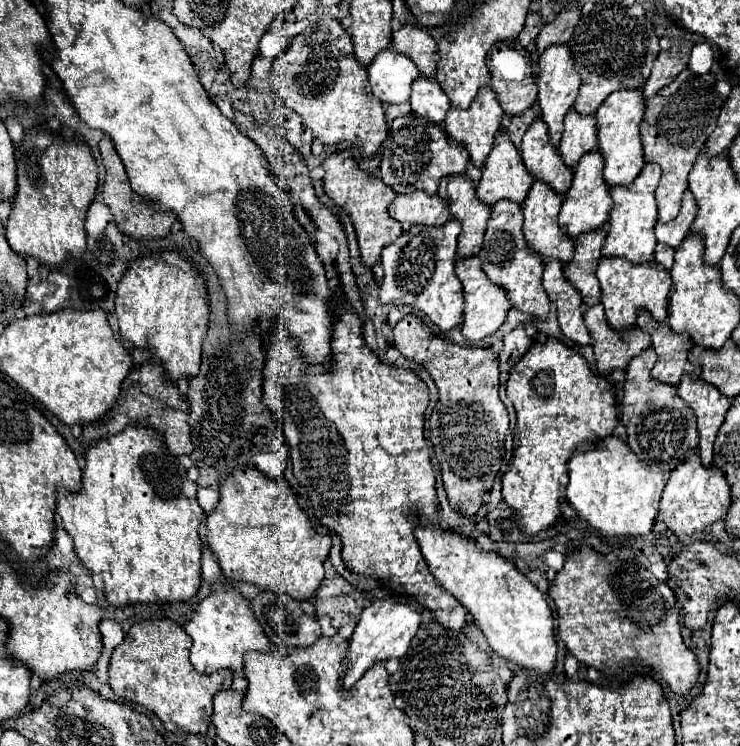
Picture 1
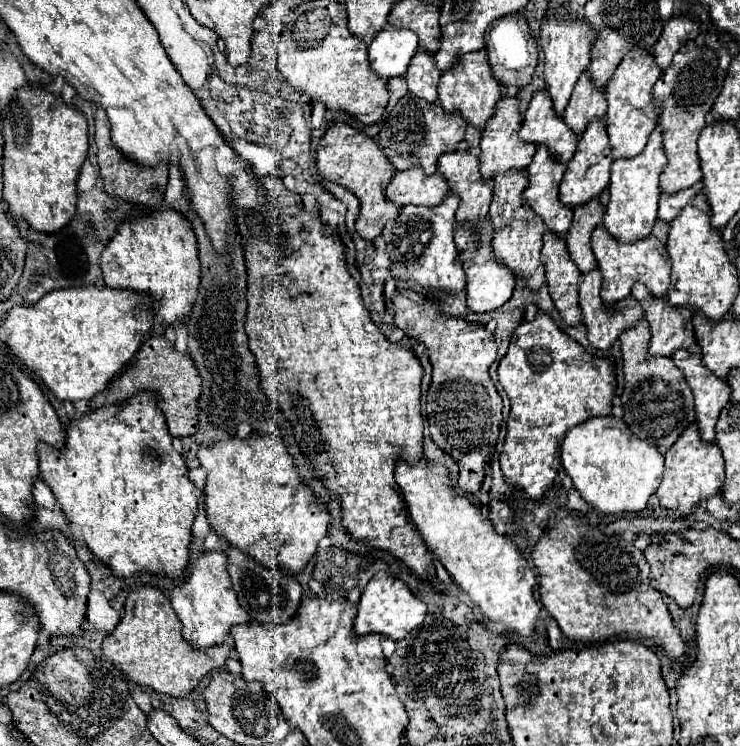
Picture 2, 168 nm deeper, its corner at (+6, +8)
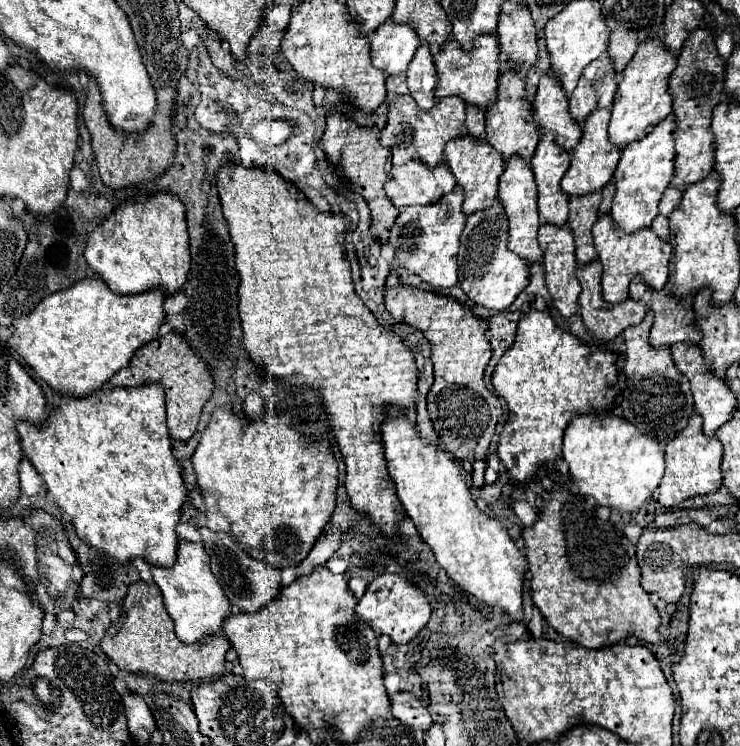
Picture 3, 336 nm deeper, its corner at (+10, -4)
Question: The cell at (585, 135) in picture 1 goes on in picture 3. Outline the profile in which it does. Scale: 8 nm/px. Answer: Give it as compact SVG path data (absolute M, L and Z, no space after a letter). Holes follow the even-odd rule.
M601 54L583 70L577 88L569 98L569 114L577 124L583 124L595 108L611 108L615 90L617 82L611 60L607 54Z

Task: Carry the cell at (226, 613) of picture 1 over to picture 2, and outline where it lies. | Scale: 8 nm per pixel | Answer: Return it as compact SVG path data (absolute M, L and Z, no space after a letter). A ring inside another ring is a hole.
M217 550L201 552L197 556L193 566L189 566L187 578L171 590L171 604L183 624L183 638L193 648L209 648L213 644L223 644L233 624L249 622L247 612L239 606L237 596L231 588L231 580L227 574L227 556Z

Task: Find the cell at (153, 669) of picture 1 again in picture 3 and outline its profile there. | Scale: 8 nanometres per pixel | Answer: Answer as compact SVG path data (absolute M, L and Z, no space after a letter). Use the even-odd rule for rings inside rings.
M135 582L129 586L121 616L111 624L101 640L101 650L117 664L119 670L131 674L151 674L161 682L189 682L221 676L225 672L225 652L231 648L225 636L209 636L207 642L183 644L173 632L163 596L155 584Z

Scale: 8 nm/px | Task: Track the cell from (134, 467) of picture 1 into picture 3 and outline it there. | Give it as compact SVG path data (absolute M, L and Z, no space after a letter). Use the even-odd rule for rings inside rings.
M145 384L145 386L137 386L137 388L113 388L109 392L99 390L99 392L93 392L91 396L85 396L85 398L63 396L59 402L59 408L51 412L51 416L47 418L47 422L43 426L17 424L17 432L19 432L21 446L23 446L27 460L37 468L37 472L41 474L41 478L47 484L49 494L59 504L59 508L71 518L71 524L73 524L77 536L85 544L97 548L101 554L111 558L113 564L127 564L127 562L133 562L135 558L143 558L151 566L161 566L161 568L167 568L167 566L171 568L175 564L175 558L177 558L175 554L177 554L177 546L179 546L177 524L181 520L181 508L187 500L187 488L183 484L181 466L171 454L171 438L169 438L167 424L165 424L165 394L159 384Z

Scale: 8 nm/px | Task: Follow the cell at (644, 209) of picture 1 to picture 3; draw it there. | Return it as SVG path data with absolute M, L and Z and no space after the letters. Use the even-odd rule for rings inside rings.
M667 116L645 138L623 148L621 160L613 174L617 192L611 206L611 218L613 218L615 230L627 232L627 234L639 232L643 228L649 228L653 218L659 214L657 204L673 176L673 158L675 158L673 130L675 130L675 120L673 116Z

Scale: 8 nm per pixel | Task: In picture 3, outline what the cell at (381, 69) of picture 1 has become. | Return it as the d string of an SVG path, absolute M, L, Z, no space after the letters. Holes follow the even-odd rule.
M387 22L371 36L371 62L387 76L403 74L419 46L419 38L409 24Z

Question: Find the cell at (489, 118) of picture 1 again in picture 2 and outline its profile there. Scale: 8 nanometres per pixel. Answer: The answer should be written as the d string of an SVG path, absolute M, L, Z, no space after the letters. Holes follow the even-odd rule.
M483 48L471 54L459 56L457 64L441 74L437 92L438 100L446 114L458 110L469 124L473 124L475 128L483 128L485 122L491 118L495 104L501 100L501 86L491 72L487 50Z

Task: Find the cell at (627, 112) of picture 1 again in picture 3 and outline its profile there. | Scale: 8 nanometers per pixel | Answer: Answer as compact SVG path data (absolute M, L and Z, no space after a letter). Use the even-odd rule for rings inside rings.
M647 40L637 48L633 60L623 70L617 92L615 92L611 122L609 122L611 142L641 140L661 120L665 120L671 114L671 94L667 92L667 84L669 84L669 76L673 70L675 70L675 58L669 52L665 52L663 42Z

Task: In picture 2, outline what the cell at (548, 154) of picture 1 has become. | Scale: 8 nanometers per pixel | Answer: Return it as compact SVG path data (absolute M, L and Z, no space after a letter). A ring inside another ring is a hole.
M539 90L533 94L519 136L521 140L545 144L549 152L563 164L567 164L573 158L573 152L577 148L575 132L557 114L547 90Z

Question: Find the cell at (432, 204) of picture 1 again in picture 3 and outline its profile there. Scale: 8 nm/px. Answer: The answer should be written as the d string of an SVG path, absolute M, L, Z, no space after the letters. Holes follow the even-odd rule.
M409 160L391 170L393 178L387 180L385 192L397 208L413 204L433 204L455 188L455 178L447 166L427 168L423 162Z

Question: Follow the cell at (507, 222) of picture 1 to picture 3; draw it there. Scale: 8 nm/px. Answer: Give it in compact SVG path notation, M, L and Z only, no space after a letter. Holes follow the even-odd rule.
M513 156L507 162L505 172L499 178L499 194L497 200L501 202L505 214L507 214L507 222L509 222L509 238L507 238L507 246L521 256L523 260L527 260L529 264L537 264L543 258L543 252L537 244L537 230L539 230L539 216L537 216L537 184L533 178L533 172L529 168L529 164L525 160L521 160L519 156Z

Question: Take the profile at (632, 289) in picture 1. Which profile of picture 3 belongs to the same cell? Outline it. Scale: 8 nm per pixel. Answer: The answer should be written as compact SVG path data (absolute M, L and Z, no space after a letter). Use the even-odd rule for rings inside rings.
M601 216L595 226L593 226L593 244L597 250L597 256L603 264L603 276L601 276L601 286L603 286L603 300L609 304L619 304L627 298L629 282L635 276L641 276L647 286L653 290L663 290L667 284L669 276L669 258L671 258L671 244L663 242L651 228L645 228L641 232L625 234L617 232L613 228L611 216Z

